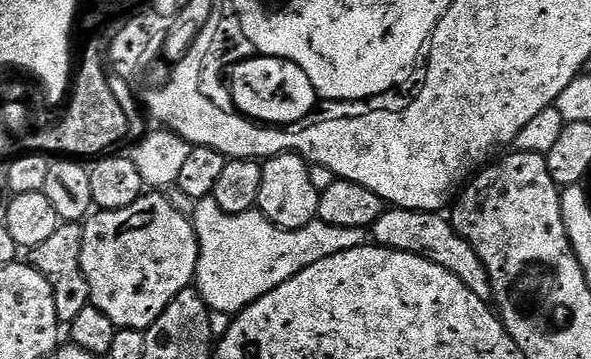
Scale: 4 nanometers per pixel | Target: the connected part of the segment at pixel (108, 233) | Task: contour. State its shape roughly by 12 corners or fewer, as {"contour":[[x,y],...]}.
{"contour":[[165,193],[85,219],[92,305],[144,332],[194,282]]}

